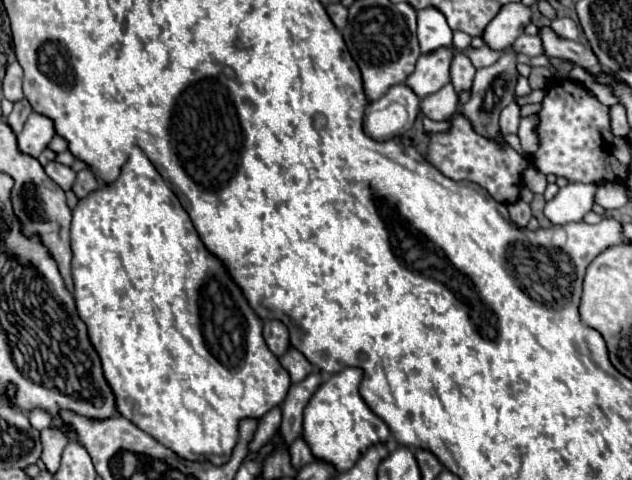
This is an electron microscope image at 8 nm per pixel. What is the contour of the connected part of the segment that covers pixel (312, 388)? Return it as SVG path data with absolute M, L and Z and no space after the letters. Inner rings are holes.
M314 372L302 382L290 386L290 392L282 404L282 424L278 430L280 438L288 442L288 446L292 444L292 440L296 440L296 436L302 434L302 410L306 408L310 396L316 392L320 382L322 382L320 374Z

